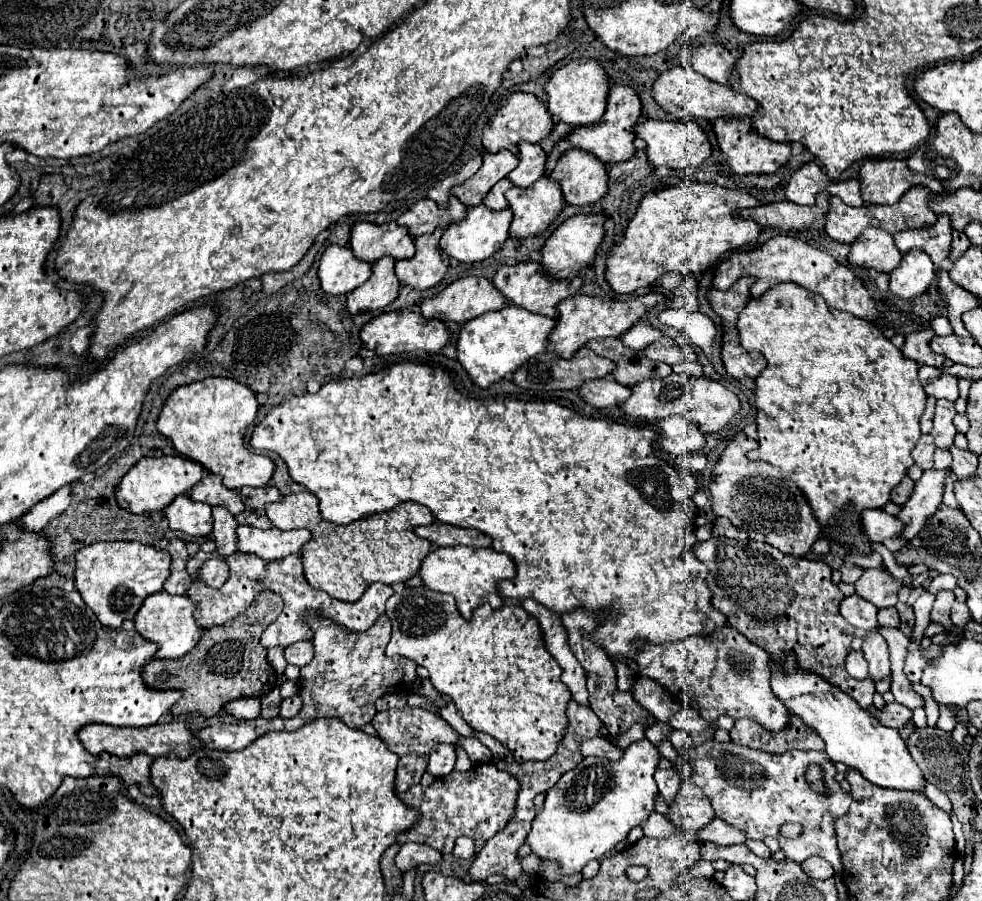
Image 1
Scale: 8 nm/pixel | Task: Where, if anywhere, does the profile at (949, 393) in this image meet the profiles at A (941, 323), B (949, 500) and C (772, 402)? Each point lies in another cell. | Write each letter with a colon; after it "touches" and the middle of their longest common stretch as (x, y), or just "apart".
A: apart
B: apart
C: touches (920, 382)

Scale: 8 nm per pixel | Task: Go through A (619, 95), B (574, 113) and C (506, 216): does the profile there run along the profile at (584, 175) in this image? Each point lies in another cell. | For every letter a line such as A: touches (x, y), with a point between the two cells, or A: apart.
A: touches (580, 149)
B: apart
C: apart

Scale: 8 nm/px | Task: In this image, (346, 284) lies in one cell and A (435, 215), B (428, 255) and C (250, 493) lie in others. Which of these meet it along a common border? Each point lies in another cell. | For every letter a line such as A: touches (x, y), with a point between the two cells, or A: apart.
A: apart
B: apart
C: apart

